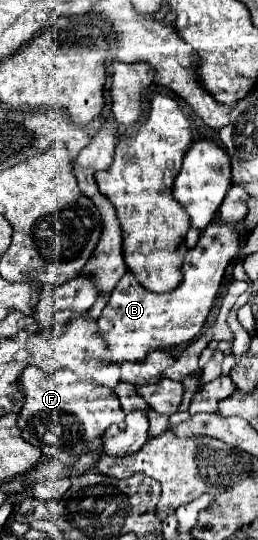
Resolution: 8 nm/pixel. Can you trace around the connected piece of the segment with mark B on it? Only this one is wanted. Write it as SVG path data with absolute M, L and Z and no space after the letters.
M216 219L206 227L206 231L202 231L196 247L186 251L182 281L172 291L152 293L138 283L132 271L126 271L98 319L98 329L108 341L108 353L102 359L108 363L144 361L150 349L164 349L192 341L202 331L226 267L240 255L240 249L242 233L236 227L222 223L222 219Z

